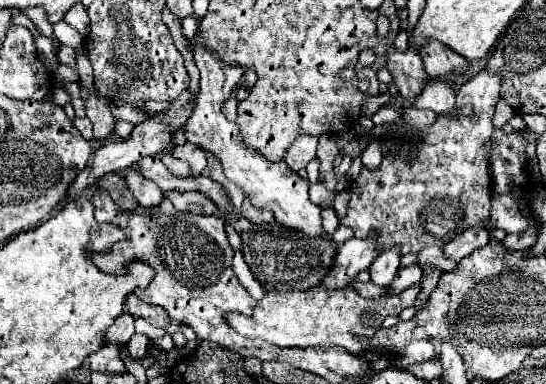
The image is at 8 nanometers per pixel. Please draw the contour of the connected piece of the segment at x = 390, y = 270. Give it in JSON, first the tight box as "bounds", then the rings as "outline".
{"bounds":[370,249,400,287],"outline":[[[386,249],[382,251],[374,263],[370,265],[370,281],[374,285],[380,285],[380,287],[388,287],[398,271],[398,265],[400,265],[400,253],[398,249]]]}

